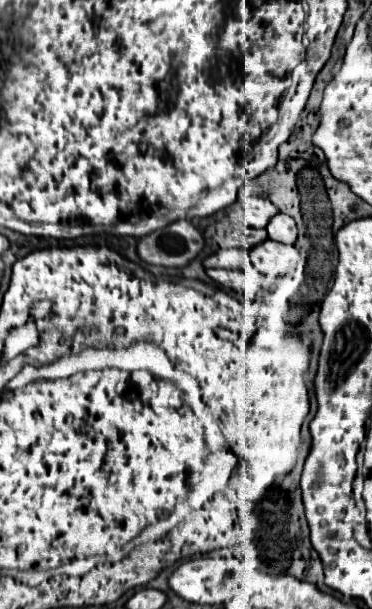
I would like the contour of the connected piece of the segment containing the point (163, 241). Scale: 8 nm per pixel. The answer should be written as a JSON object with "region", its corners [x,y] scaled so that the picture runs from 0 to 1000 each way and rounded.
{"region":[[[476,361],[417,378],[368,397],[368,417],[384,430],[417,437],[503,437],[546,407],[540,381],[508,361]]]}

